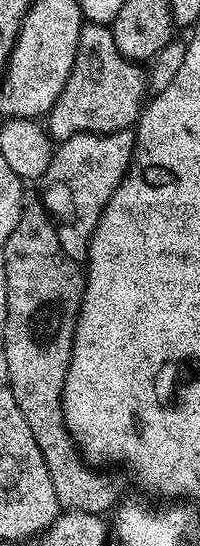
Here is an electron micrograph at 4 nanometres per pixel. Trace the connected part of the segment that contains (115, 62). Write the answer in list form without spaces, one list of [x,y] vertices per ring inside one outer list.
[[[82,23],[79,34],[79,46],[75,54],[75,66],[71,66],[71,74],[67,78],[67,86],[63,86],[63,94],[55,102],[55,106],[47,114],[47,131],[54,141],[60,142],[75,134],[99,132],[106,136],[112,132],[124,132],[136,125],[146,103],[147,72],[136,60],[123,58],[119,54],[119,46],[115,46],[112,27],[108,24]]]

